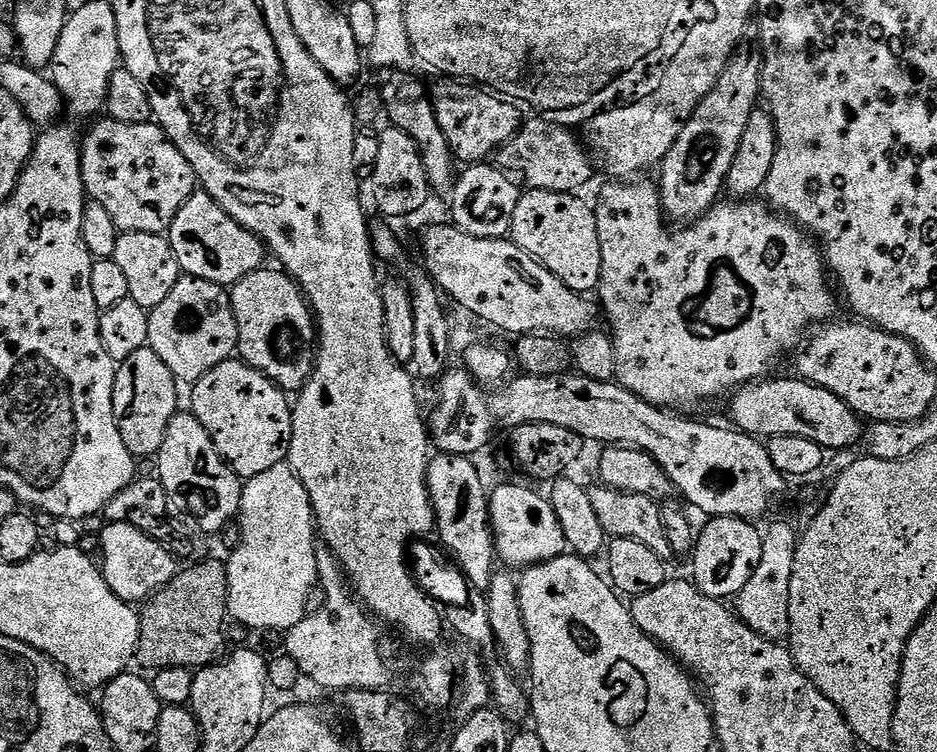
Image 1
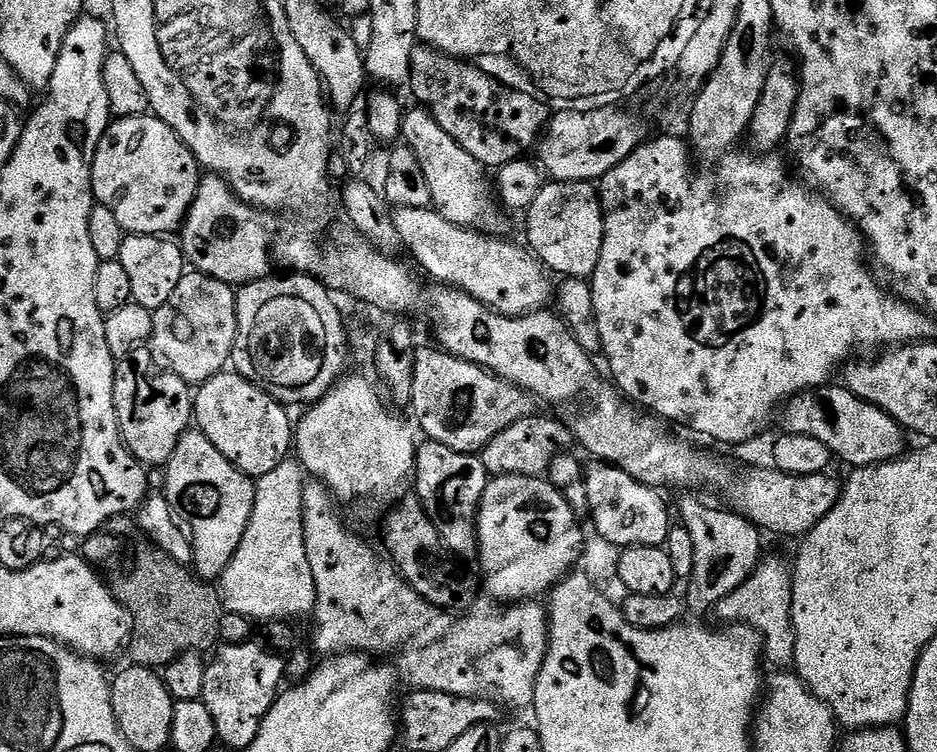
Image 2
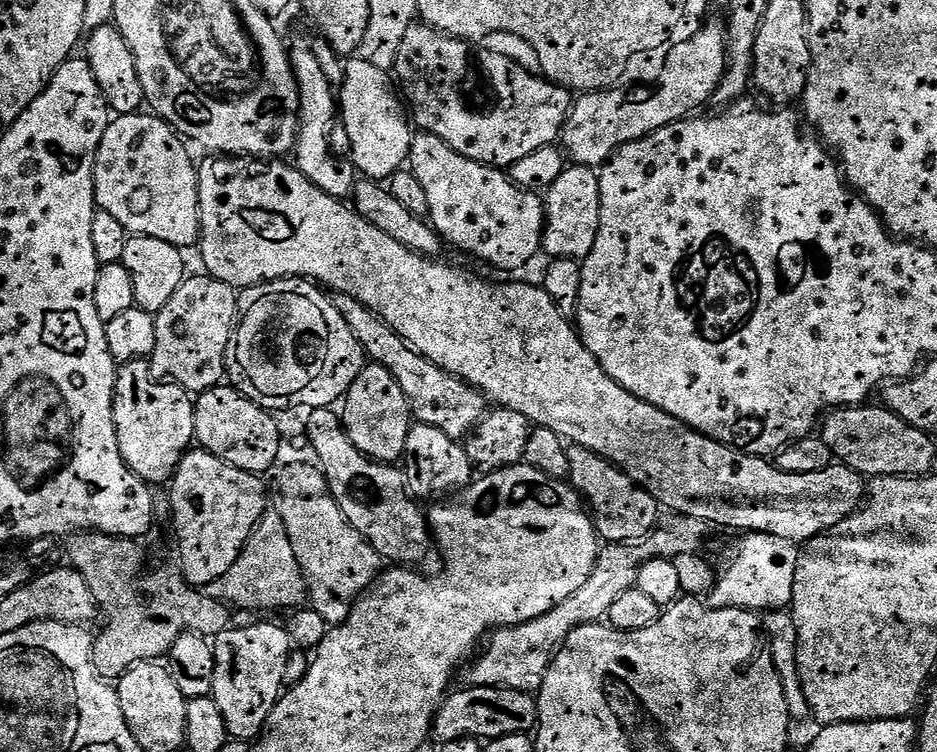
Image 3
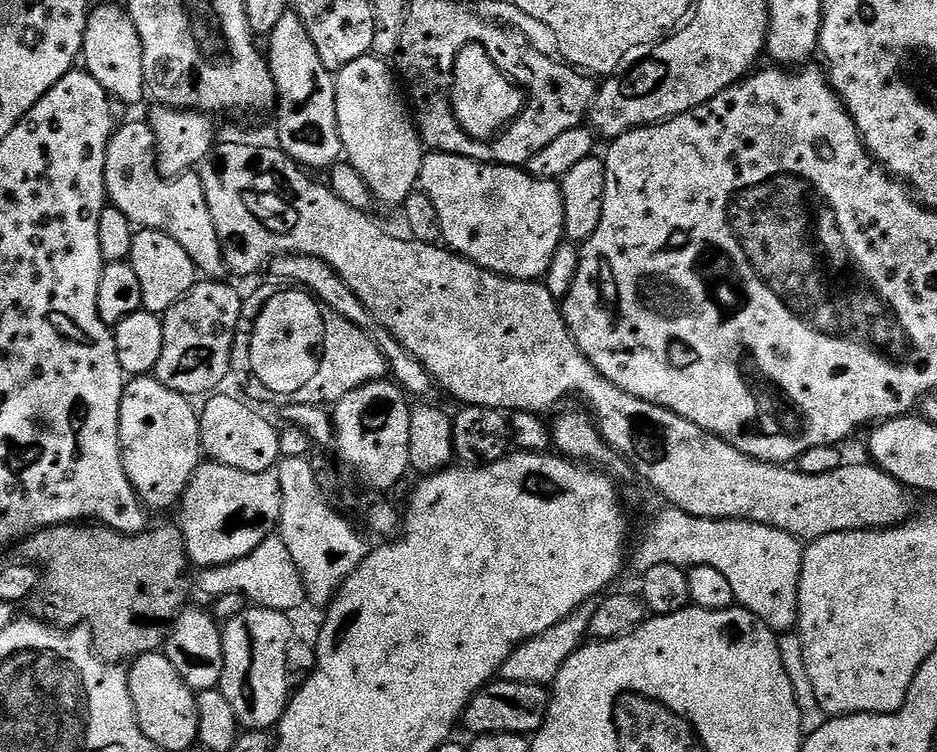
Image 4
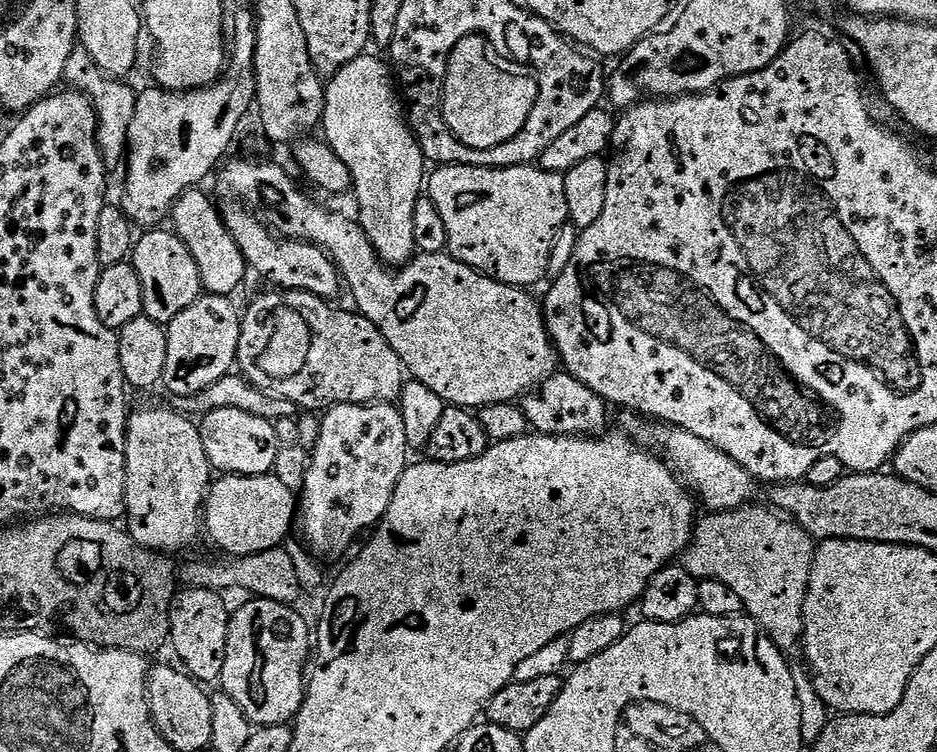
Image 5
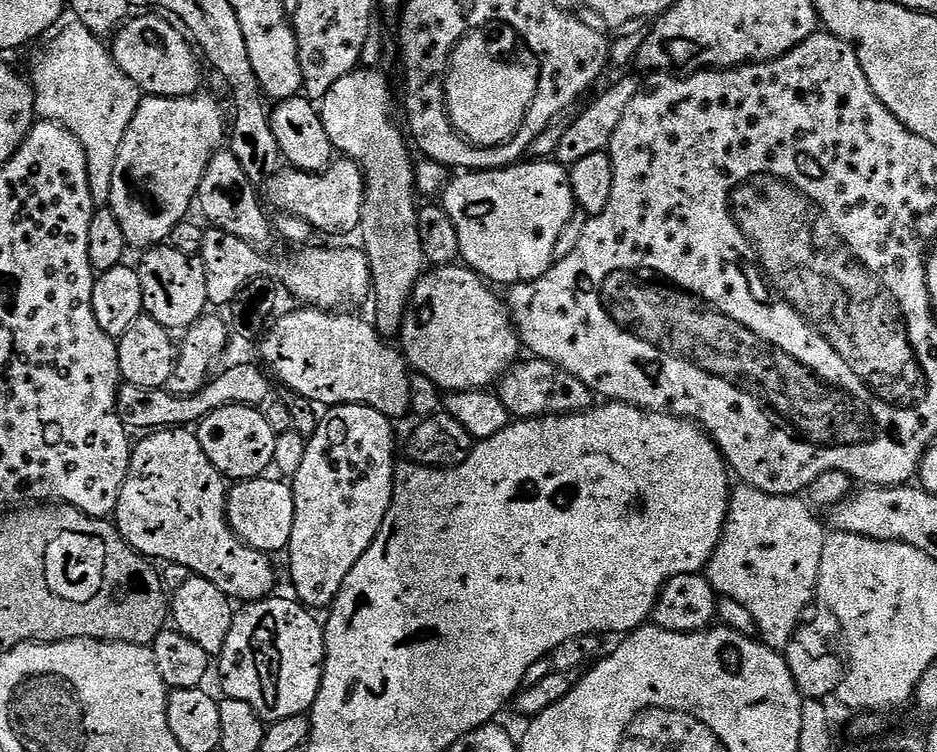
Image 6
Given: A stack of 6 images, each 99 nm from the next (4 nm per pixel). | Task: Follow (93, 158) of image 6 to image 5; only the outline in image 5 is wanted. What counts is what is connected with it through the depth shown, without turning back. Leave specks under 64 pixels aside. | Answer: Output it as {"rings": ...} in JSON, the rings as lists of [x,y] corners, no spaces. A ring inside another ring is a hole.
{"rings":[[[76,46],[66,62],[63,79],[72,83],[69,84],[75,91],[83,92],[92,100],[96,108],[96,138],[100,142],[100,153],[104,156],[104,166],[109,170],[123,165],[126,160],[128,147],[128,131],[130,122],[134,118],[136,109],[137,89],[132,89],[128,82],[120,78],[113,78],[90,58],[90,54],[83,46]]]}

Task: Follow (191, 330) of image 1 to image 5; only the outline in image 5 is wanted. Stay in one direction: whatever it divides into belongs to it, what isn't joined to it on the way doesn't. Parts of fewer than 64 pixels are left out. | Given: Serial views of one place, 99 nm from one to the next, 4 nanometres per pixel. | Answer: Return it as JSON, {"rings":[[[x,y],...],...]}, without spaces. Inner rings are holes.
{"rings":[[[201,294],[194,306],[186,306],[178,318],[166,325],[168,345],[162,384],[172,391],[173,397],[196,396],[237,367],[236,351],[240,341],[242,312],[232,302],[226,296]]]}

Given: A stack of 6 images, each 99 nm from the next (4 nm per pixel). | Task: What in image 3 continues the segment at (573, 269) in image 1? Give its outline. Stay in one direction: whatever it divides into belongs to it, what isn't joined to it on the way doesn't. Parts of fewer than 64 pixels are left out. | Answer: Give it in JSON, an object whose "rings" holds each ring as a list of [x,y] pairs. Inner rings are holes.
{"rings":[[[570,166],[561,174],[558,182],[554,182],[547,189],[546,200],[550,205],[550,239],[546,244],[546,252],[549,252],[550,257],[580,262],[594,250],[602,218],[600,177],[601,173],[596,168]]]}

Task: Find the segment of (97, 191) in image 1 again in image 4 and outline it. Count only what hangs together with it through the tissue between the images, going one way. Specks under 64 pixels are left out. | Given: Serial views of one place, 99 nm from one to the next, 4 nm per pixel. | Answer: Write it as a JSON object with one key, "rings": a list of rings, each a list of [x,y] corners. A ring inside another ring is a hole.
{"rings":[[[151,123],[124,124],[121,128],[119,125],[113,131],[106,150],[106,166],[104,167],[104,187],[111,207],[122,210],[122,214],[126,214],[128,221],[137,229],[158,230],[162,234],[174,238],[174,242],[178,242],[178,246],[182,246],[186,250],[186,254],[190,254],[197,269],[205,277],[223,277],[226,265],[220,254],[220,239],[214,230],[214,218],[210,218],[210,206],[204,197],[204,188],[200,184],[199,175],[184,174],[179,179],[161,176],[160,169],[156,166],[155,150],[156,136],[152,133]]]}

